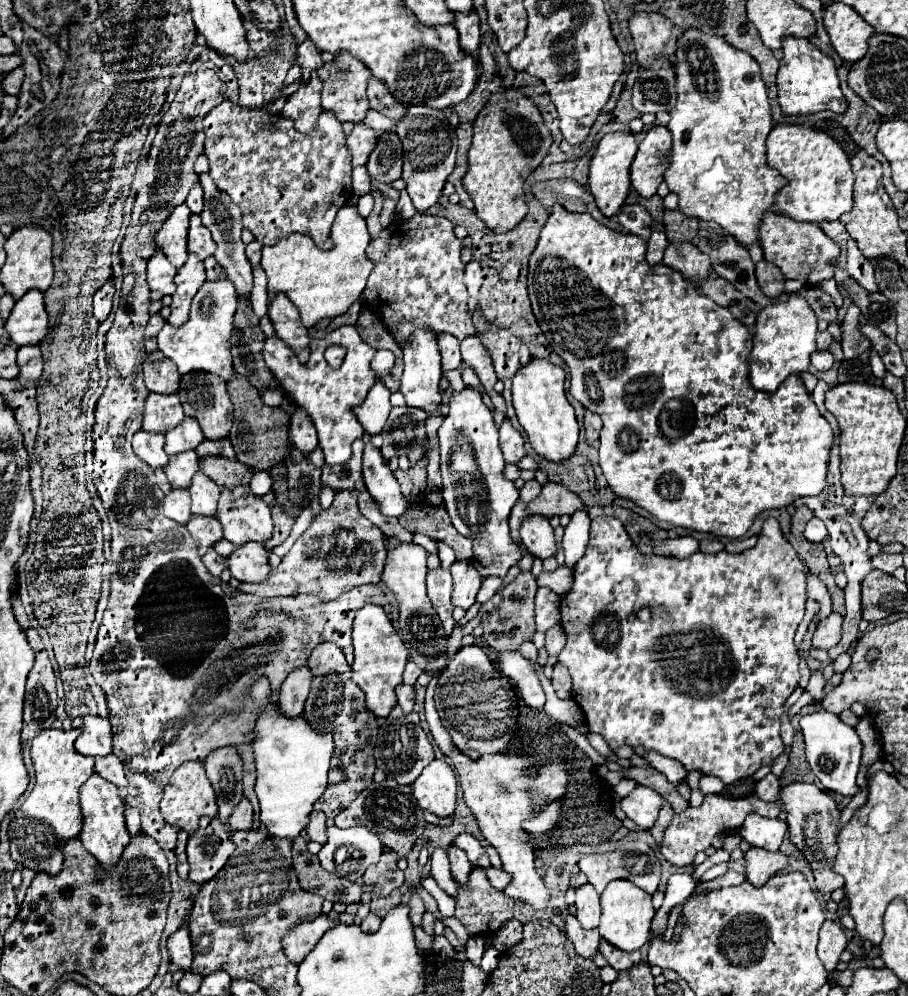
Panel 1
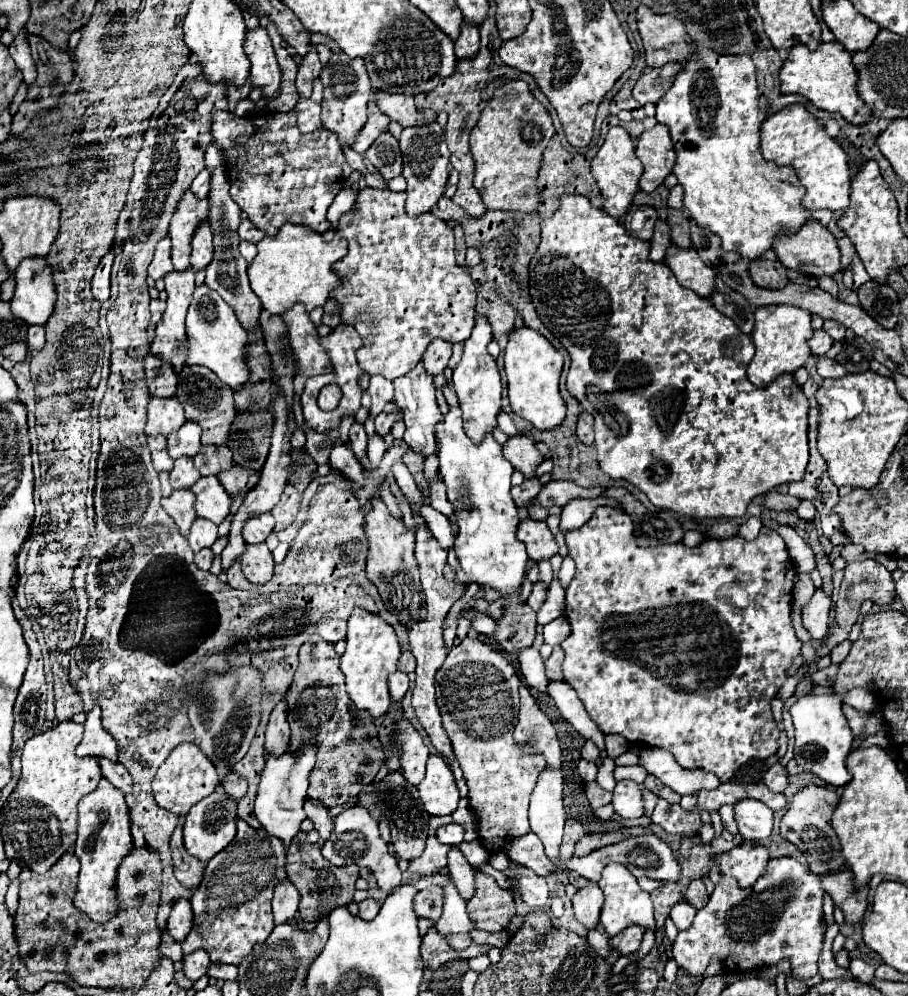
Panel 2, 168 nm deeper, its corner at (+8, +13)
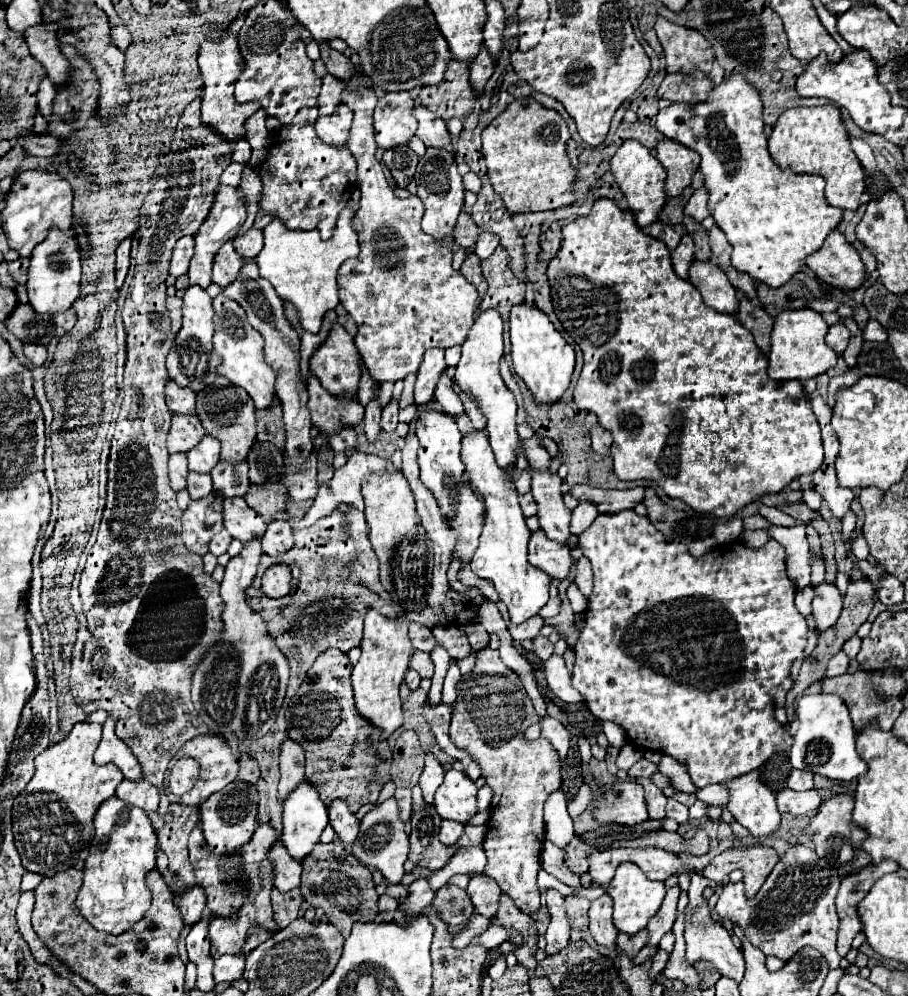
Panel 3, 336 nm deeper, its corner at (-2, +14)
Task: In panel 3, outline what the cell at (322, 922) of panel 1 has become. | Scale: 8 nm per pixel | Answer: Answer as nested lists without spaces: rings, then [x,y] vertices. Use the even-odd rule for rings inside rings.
[[[275,842],[271,848],[271,862],[275,872],[275,886],[281,894],[301,886],[301,864],[287,854],[287,848],[281,842]]]

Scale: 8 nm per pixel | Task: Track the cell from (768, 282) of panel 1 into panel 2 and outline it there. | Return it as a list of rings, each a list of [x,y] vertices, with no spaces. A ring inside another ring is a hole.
[[[769,259],[751,261],[749,275],[753,283],[763,289],[781,289],[789,283],[787,267],[783,267],[779,261],[769,261]]]

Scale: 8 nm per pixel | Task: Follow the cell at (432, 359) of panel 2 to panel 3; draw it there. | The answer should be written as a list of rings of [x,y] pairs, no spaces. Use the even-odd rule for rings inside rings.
[[[431,348],[427,350],[423,364],[417,372],[415,382],[415,404],[427,404],[433,398],[433,390],[437,386],[439,376],[445,372],[445,350],[443,348]]]

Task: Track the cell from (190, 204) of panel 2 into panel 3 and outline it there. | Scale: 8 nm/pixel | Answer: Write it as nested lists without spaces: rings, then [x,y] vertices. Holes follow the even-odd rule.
[[[219,186],[219,190],[215,192],[215,200],[213,206],[207,214],[207,218],[203,220],[201,228],[195,234],[195,254],[189,262],[189,284],[197,284],[197,286],[209,286],[211,284],[211,262],[215,256],[215,250],[219,250],[219,246],[231,238],[235,238],[235,232],[239,230],[239,226],[245,222],[247,212],[243,206],[243,198],[237,192],[237,188],[231,186]]]

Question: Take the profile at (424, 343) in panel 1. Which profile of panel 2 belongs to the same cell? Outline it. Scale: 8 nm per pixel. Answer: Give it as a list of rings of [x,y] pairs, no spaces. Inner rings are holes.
[[[419,363],[415,369],[411,369],[407,375],[399,377],[393,381],[395,385],[395,403],[399,405],[399,409],[403,411],[403,419],[407,425],[405,437],[403,441],[415,451],[419,453],[423,459],[427,459],[429,455],[435,455],[437,451],[437,437],[435,437],[435,425],[441,423],[443,415],[437,407],[437,399],[435,399],[435,387],[433,387],[433,377],[425,375],[423,365]]]

